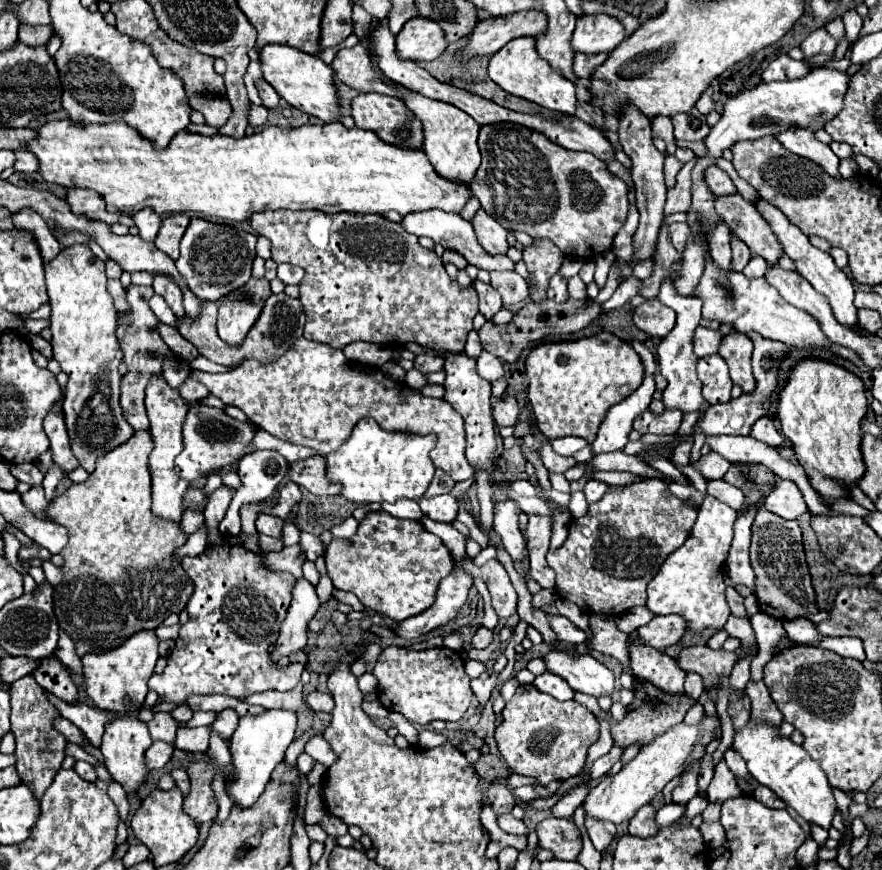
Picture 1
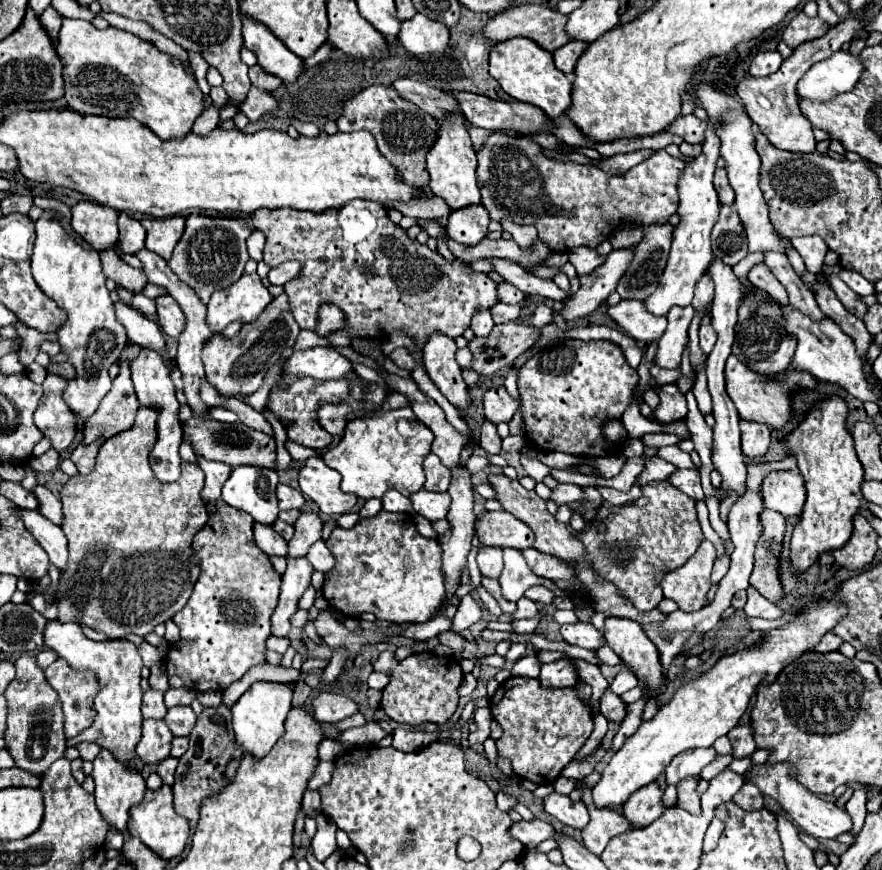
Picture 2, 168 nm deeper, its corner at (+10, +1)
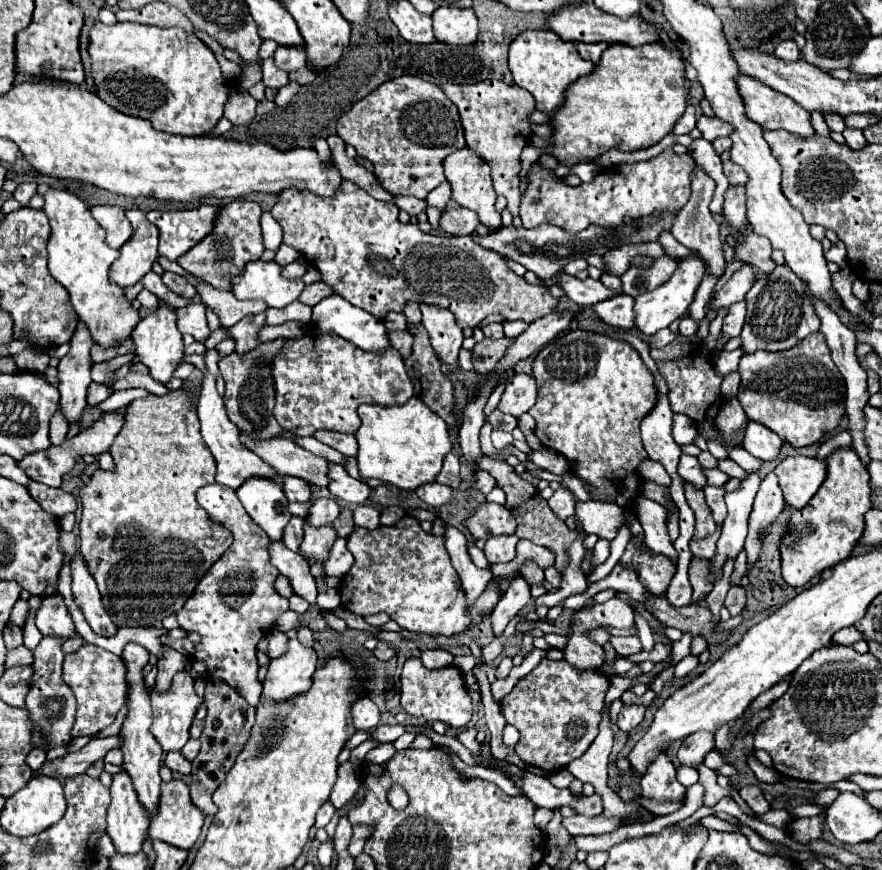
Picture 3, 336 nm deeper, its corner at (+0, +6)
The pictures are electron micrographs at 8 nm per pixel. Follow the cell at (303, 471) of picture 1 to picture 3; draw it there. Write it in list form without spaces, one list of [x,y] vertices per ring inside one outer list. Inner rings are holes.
[[[330,462],[328,476],[330,476],[328,490],[332,498],[336,500],[350,502],[350,504],[362,504],[370,494],[370,486],[358,478],[352,478],[340,464]]]

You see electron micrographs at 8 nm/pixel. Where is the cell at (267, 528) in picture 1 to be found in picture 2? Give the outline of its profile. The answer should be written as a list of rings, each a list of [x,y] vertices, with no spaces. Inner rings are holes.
[[[260,523],[254,525],[254,541],[260,551],[264,551],[268,557],[286,557],[288,555],[288,543],[272,531],[272,527],[264,527]]]

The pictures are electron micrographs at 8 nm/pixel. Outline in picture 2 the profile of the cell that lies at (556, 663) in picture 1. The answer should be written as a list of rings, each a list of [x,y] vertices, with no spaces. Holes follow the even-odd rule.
[[[610,689],[604,693],[604,697],[600,699],[600,713],[614,723],[622,723],[626,717],[626,705],[622,703],[622,699],[618,695],[614,695]]]

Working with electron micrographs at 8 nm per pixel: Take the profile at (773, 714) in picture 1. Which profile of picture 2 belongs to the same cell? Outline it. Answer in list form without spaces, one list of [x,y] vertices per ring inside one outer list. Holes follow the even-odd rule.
[[[736,725],[730,733],[728,733],[730,745],[732,745],[732,757],[734,759],[742,759],[742,757],[750,757],[756,751],[756,743],[752,739],[752,729],[750,725]]]

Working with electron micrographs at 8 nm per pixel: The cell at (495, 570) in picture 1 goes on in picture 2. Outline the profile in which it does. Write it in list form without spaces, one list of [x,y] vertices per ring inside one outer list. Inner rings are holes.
[[[480,547],[478,549],[478,567],[482,575],[498,579],[502,571],[502,547]]]

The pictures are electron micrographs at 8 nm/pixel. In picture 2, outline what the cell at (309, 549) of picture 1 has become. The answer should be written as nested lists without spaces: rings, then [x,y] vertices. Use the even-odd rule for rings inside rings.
[[[322,539],[316,545],[310,547],[310,551],[308,551],[306,557],[314,565],[314,569],[320,571],[320,573],[328,573],[328,569],[332,569],[334,563],[336,563],[334,557],[332,557],[332,553],[328,551],[328,547],[326,547],[326,543]]]

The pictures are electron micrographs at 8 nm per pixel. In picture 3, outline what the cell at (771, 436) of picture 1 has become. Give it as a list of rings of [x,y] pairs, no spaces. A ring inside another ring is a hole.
[[[748,422],[742,444],[752,456],[756,456],[760,460],[774,460],[780,454],[782,438],[778,438],[778,434],[774,434],[772,430],[768,430],[762,424]]]

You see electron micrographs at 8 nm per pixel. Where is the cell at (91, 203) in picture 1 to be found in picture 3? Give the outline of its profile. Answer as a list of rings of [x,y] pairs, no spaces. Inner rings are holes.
[[[92,206],[92,216],[106,230],[106,244],[110,248],[118,250],[132,236],[130,220],[120,206]]]

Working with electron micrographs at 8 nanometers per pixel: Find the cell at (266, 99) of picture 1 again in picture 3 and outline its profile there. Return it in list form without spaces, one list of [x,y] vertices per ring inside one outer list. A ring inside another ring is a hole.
[[[278,46],[278,50],[274,52],[274,64],[276,64],[276,68],[280,68],[284,72],[300,70],[306,64],[306,52],[300,48]]]

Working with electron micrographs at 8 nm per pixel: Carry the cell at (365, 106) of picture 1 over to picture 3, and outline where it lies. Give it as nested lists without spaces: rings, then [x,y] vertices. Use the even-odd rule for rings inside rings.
[[[400,76],[384,82],[356,102],[338,120],[336,130],[346,144],[356,148],[360,158],[374,164],[374,174],[390,194],[410,194],[420,200],[446,180],[442,160],[466,144],[456,106],[444,96],[440,86],[418,76]]]

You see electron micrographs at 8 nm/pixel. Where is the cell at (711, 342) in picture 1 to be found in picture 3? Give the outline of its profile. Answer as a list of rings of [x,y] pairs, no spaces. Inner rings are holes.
[[[738,302],[734,306],[728,308],[728,314],[722,322],[722,334],[728,338],[736,338],[740,336],[742,324],[744,324],[744,316],[746,316],[746,302]]]

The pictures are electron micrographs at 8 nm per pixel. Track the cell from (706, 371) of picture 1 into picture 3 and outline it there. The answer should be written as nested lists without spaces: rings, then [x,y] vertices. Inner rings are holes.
[[[696,168],[696,170],[694,170],[694,176],[692,176],[692,196],[690,196],[688,204],[676,214],[670,232],[672,232],[672,236],[674,236],[680,244],[688,246],[690,250],[700,252],[700,256],[702,256],[702,258],[706,260],[706,264],[708,264],[710,276],[714,276],[714,278],[720,280],[720,278],[724,276],[724,272],[726,272],[724,248],[722,248],[722,240],[720,240],[720,224],[712,218],[712,214],[710,214],[710,210],[708,210],[708,204],[710,204],[710,200],[712,200],[714,188],[716,188],[714,180],[712,180],[710,176],[706,176],[700,168]]]

